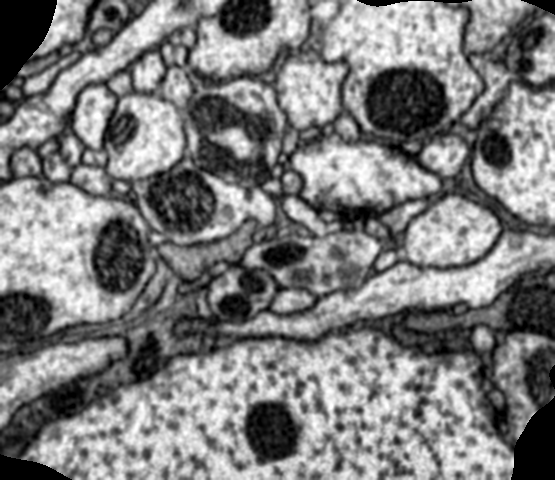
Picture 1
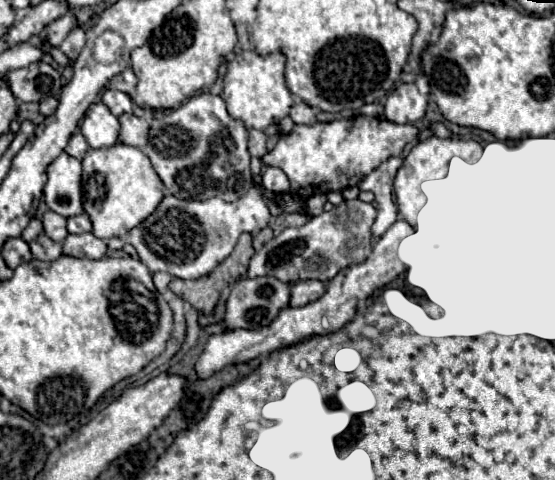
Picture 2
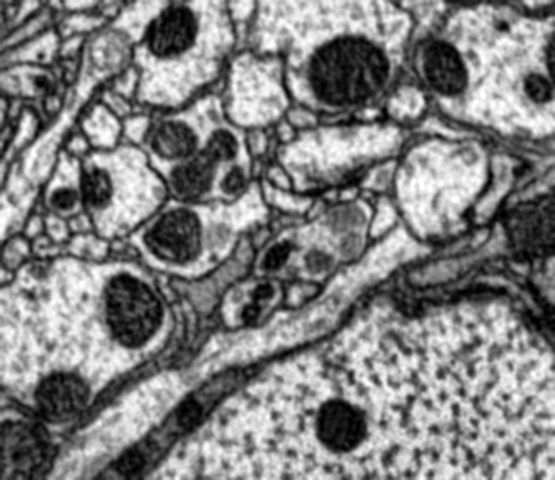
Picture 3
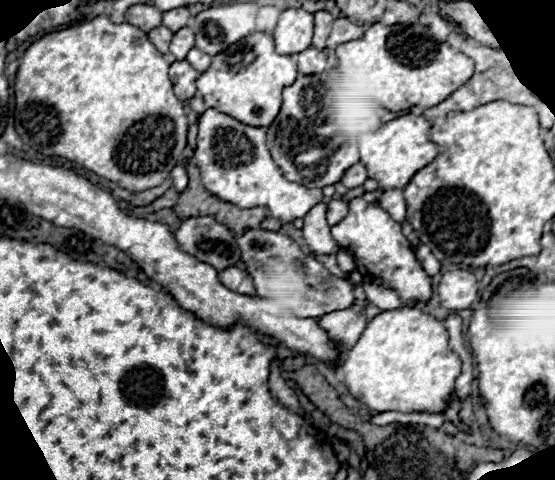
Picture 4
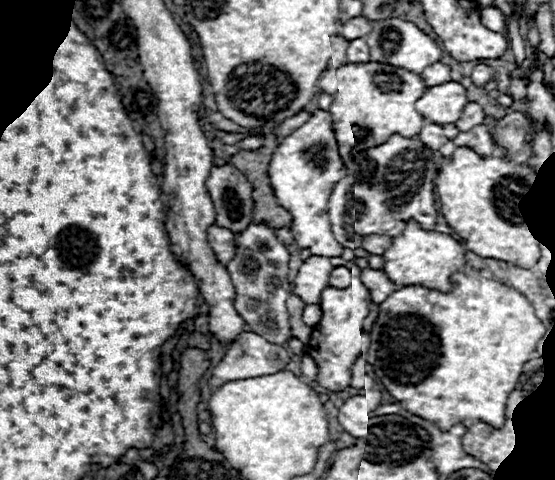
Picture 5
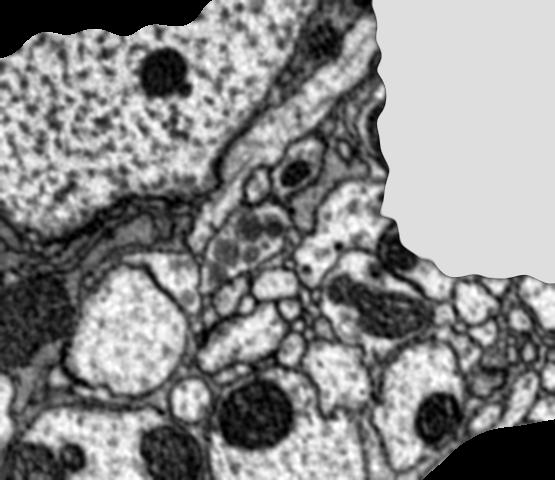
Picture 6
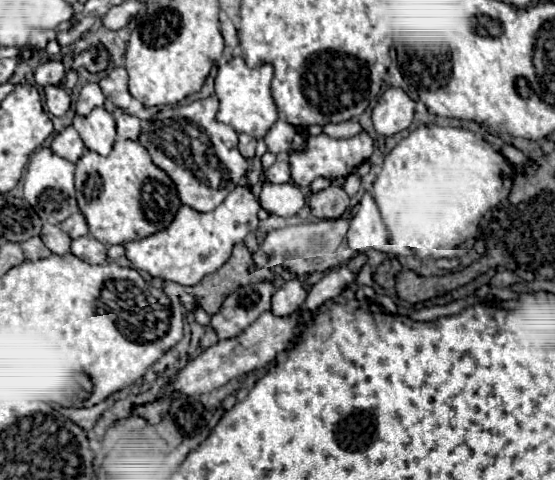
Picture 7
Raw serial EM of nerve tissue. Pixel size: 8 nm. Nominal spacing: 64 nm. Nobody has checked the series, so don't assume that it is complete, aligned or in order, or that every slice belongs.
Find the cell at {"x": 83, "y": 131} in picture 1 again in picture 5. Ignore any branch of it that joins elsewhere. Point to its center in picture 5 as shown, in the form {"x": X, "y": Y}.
{"x": 390, "y": 41}

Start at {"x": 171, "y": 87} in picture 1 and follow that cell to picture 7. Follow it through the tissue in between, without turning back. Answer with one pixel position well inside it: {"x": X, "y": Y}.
{"x": 128, "y": 126}

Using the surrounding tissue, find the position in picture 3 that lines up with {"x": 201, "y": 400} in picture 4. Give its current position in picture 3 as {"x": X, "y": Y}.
{"x": 382, "y": 383}

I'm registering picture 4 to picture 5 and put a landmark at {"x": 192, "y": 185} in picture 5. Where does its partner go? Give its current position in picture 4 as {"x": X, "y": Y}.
{"x": 170, "y": 261}

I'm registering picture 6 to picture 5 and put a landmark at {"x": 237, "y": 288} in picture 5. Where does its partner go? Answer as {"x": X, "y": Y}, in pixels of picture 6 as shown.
{"x": 224, "y": 228}

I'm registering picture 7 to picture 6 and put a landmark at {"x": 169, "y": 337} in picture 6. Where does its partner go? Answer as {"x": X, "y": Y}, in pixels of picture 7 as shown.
{"x": 398, "y": 177}

